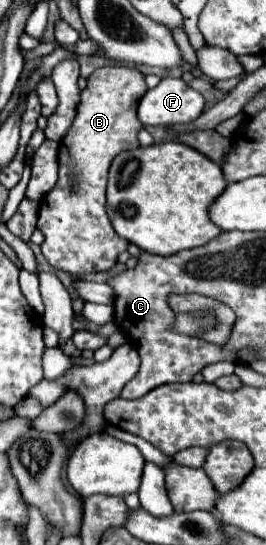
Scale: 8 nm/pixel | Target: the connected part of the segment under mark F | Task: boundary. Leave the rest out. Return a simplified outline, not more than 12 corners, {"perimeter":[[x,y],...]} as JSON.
{"perimeter":[[164,77],[138,105],[144,125],[196,119],[204,97],[182,79]]}

